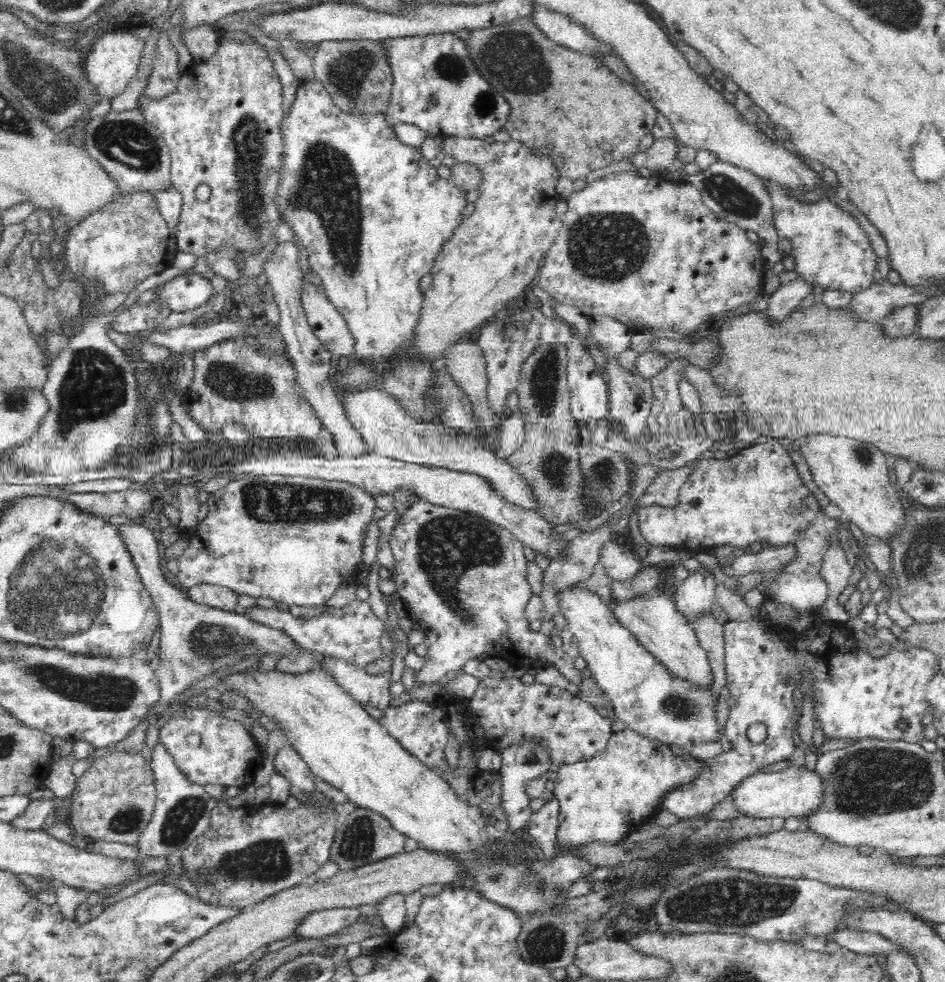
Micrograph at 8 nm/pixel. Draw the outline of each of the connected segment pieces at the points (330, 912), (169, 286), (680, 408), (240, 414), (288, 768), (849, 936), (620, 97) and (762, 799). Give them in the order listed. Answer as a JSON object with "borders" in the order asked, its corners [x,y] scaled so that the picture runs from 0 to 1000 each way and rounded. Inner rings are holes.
{"borders":[[[[379,924],[340,925],[323,931],[312,948],[320,956],[356,951],[384,936]]],[[[212,279],[188,281],[165,295],[165,304],[175,308],[183,318],[207,316],[224,303],[226,293],[223,286]]],[[[728,364],[716,365],[709,369],[709,373],[705,377],[701,377],[701,379],[696,379],[696,381],[686,386],[690,390],[692,410],[688,425],[685,428],[688,447],[684,450],[684,458],[687,461],[687,470],[701,480],[710,480],[739,466],[754,451],[749,445],[743,424],[728,420],[717,400],[717,391],[724,385],[728,373],[730,373],[730,366]],[[698,460],[708,460],[708,463],[706,463],[706,466],[698,466]]],[[[250,343],[206,357],[206,378],[193,411],[199,425],[220,441],[232,442],[239,432],[255,432],[267,445],[322,446],[340,458],[345,466],[356,466],[352,444],[342,435],[331,414],[321,404],[314,391],[314,379],[305,363],[285,363],[274,357],[263,344]]],[[[303,758],[296,762],[288,774],[292,786],[296,786],[307,797],[323,809],[334,807],[327,779],[320,773],[313,762]]],[[[883,946],[875,953],[890,964],[912,971],[935,971],[944,966],[957,966],[944,961],[939,955],[923,949],[910,949],[909,947]]],[[[563,17],[497,32],[492,50],[504,72],[538,103],[540,112],[533,131],[542,142],[584,160],[595,180],[606,184],[618,182],[620,177],[633,171],[675,156],[679,141],[690,134],[694,125],[696,112],[688,101],[683,101],[668,85],[648,75],[633,59],[584,43],[563,21]]],[[[836,781],[825,786],[802,786],[788,791],[774,810],[783,829],[816,836],[857,832],[872,818],[872,808],[872,792],[863,784]]]]}

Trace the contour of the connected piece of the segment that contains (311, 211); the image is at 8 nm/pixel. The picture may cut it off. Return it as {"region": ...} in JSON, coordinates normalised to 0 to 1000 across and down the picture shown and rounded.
{"region":[[[337,82],[321,84],[316,87],[312,102],[306,114],[299,118],[298,135],[303,148],[303,161],[298,172],[298,185],[296,185],[292,204],[296,211],[298,226],[303,226],[311,235],[309,245],[315,253],[326,257],[329,274],[341,285],[341,292],[345,296],[347,307],[362,320],[367,332],[372,338],[377,348],[376,365],[380,366],[395,379],[395,391],[398,396],[415,402],[428,414],[428,419],[440,430],[470,434],[471,427],[467,424],[466,412],[457,404],[456,397],[461,396],[461,374],[467,367],[447,365],[447,358],[440,357],[439,348],[444,322],[447,321],[449,301],[444,296],[444,285],[458,275],[461,260],[470,247],[478,240],[479,234],[487,228],[489,216],[494,208],[493,195],[485,191],[477,182],[468,182],[462,172],[444,156],[444,152],[430,149],[421,143],[418,134],[411,128],[407,117],[402,116],[370,116],[360,112],[351,102],[347,93]]]}

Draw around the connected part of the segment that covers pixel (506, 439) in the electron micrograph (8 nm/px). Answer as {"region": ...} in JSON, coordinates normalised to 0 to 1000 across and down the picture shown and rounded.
{"region":[[[544,419],[540,426],[531,426],[526,447],[526,457],[522,459],[525,466],[537,468],[554,452],[556,436],[550,420]]]}

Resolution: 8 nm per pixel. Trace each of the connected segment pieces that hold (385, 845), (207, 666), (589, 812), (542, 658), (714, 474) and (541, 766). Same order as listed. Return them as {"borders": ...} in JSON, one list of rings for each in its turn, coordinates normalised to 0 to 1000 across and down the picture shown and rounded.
{"borders":[[[[379,822],[360,837],[348,875],[358,880],[360,887],[375,886],[425,869],[430,854],[426,849],[415,844],[406,831]]],[[[123,534],[122,535],[127,548],[131,551],[135,563],[140,566],[140,571],[144,574],[146,584],[148,584],[150,593],[154,601],[160,605],[162,615],[165,618],[167,627],[169,628],[169,658],[165,666],[166,674],[165,685],[168,690],[169,713],[157,723],[154,727],[154,736],[159,730],[174,725],[178,721],[180,714],[186,709],[190,709],[197,701],[201,701],[203,697],[207,697],[211,692],[219,688],[223,688],[231,682],[258,682],[258,678],[267,678],[267,674],[275,674],[275,670],[284,670],[284,666],[303,667],[311,665],[312,662],[319,660],[307,647],[301,645],[299,642],[294,642],[284,635],[271,632],[261,625],[252,625],[249,622],[235,621],[229,618],[213,616],[205,613],[190,600],[186,600],[180,593],[176,592],[171,580],[169,579],[169,558],[167,550],[163,548],[163,542],[154,536],[148,534]]],[[[662,740],[658,744],[652,744],[646,752],[642,762],[631,768],[623,774],[601,778],[588,783],[590,792],[586,796],[586,808],[590,816],[590,844],[588,844],[588,864],[585,873],[572,872],[561,882],[563,886],[575,893],[577,898],[597,906],[603,904],[607,898],[629,886],[633,881],[622,877],[614,871],[614,866],[626,857],[652,860],[660,856],[669,847],[680,845],[683,840],[691,837],[702,824],[702,815],[713,804],[732,799],[742,789],[747,789],[750,784],[749,774],[735,772],[734,770],[720,770],[712,762],[690,752],[667,743]]],[[[440,505],[439,510],[436,510],[418,532],[417,538],[414,542],[414,559],[417,564],[417,575],[415,578],[415,590],[418,592],[418,598],[420,605],[430,613],[432,617],[432,628],[437,633],[447,631],[453,635],[457,642],[462,642],[463,650],[455,657],[452,667],[450,668],[450,677],[439,684],[440,695],[463,695],[463,692],[472,691],[472,686],[487,685],[490,678],[494,675],[494,672],[506,671],[517,668],[527,668],[534,671],[540,671],[540,675],[543,679],[571,679],[574,677],[586,678],[589,682],[597,687],[597,690],[603,692],[603,695],[613,697],[616,695],[616,688],[614,682],[607,678],[607,670],[599,666],[596,663],[596,659],[588,660],[582,653],[583,647],[576,647],[571,644],[564,644],[560,638],[560,632],[554,625],[559,611],[564,606],[562,604],[561,594],[558,590],[558,580],[560,571],[554,566],[554,558],[538,540],[514,532],[508,525],[501,522],[492,522],[488,519],[476,518],[472,515],[461,514],[460,512],[453,511],[452,508],[446,508]]],[[[814,446],[810,451],[788,454],[778,463],[767,467],[747,466],[728,485],[717,505],[717,517],[690,514],[675,521],[676,540],[687,555],[722,558],[730,562],[764,555],[787,560],[804,550],[813,552],[816,556],[832,556],[837,553],[846,561],[846,567],[838,574],[825,579],[820,590],[810,595],[814,601],[812,607],[821,615],[841,619],[844,625],[859,623],[865,626],[875,608],[875,595],[868,589],[867,580],[872,564],[878,558],[876,547],[887,547],[887,531],[883,529],[879,518],[867,516],[866,509],[852,495],[838,465],[828,452]]],[[[565,751],[559,754],[552,752],[552,756],[540,757],[540,760],[537,760],[533,764],[529,764],[529,766],[531,779],[527,787],[531,790],[532,823],[539,832],[540,847],[556,846],[561,836],[561,831],[563,831],[563,825],[560,820],[562,813],[557,810],[557,800],[567,792],[580,792],[580,787],[586,783],[581,760],[578,754],[570,754],[570,752]]]]}

